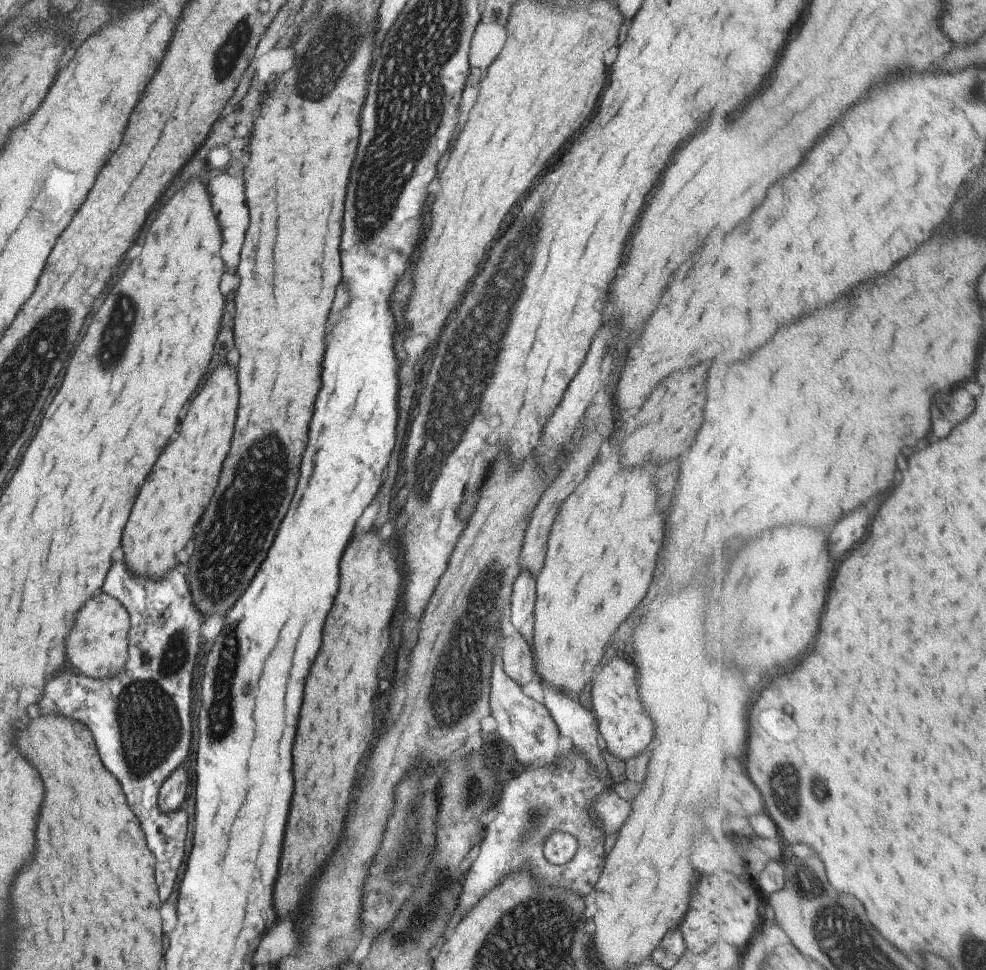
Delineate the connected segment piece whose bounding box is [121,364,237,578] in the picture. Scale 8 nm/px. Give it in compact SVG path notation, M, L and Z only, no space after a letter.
M221 364L189 402L177 438L159 454L131 508L121 538L123 560L127 560L127 570L131 574L139 576L139 572L143 572L143 576L161 578L171 570L171 564L177 566L175 554L187 544L187 540L193 538L193 528L213 496L215 482L231 440L235 408L235 370Z

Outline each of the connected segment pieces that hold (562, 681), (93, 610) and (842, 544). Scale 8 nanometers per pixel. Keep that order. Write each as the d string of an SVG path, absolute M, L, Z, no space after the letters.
M617 448L605 462L595 462L589 476L559 506L551 524L545 548L545 560L535 582L535 626L533 655L536 677L547 686L578 697L593 668L603 658L603 646L609 644L617 626L633 612L643 598L661 546L661 516L655 512L655 490L651 486L651 470L619 472Z
M97 592L77 616L77 628L67 636L67 660L83 676L111 678L127 660L129 618L125 608L113 596Z
M859 510L851 516L847 516L843 522L839 522L839 526L833 530L831 538L829 538L829 552L831 556L843 556L847 554L853 546L861 544L867 532L869 520L867 520L867 512Z

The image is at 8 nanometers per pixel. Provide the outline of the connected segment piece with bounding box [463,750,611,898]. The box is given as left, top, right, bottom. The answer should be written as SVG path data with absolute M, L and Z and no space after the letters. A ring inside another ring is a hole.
M565 750L565 754L557 758L557 764L551 764L549 768L543 766L525 769L519 776L505 782L501 792L495 794L499 798L491 808L493 820L489 820L489 815L485 819L485 836L479 841L477 858L465 874L463 892L489 892L501 878L517 872L519 868L527 868L523 862L529 860L537 862L529 864L527 870L539 880L539 886L547 884L567 888L581 898L589 894L600 876L605 852L604 836L593 822L595 816L587 812L587 806L603 790L610 790L610 785L609 781L607 785L601 782L587 758L575 750ZM555 832L569 834L576 841L573 858L561 866L549 864L541 852L546 839Z

